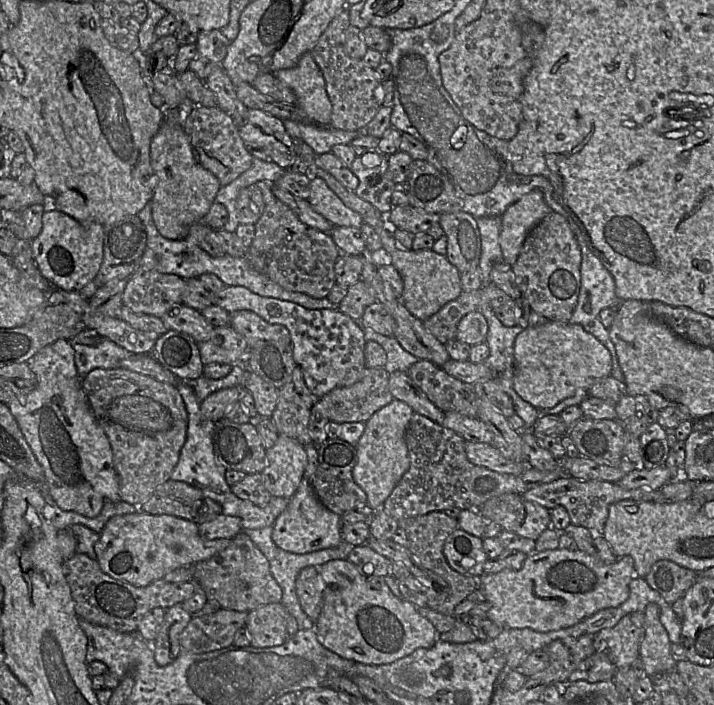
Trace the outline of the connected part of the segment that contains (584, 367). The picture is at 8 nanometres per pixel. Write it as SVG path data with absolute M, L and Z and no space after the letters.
M549 320L540 326L528 326L514 342L513 389L537 409L548 409L572 397L578 390L588 391L600 378L611 375L612 357L609 350L580 324Z

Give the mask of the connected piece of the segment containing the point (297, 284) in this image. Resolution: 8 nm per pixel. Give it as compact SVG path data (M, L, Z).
M272 199L255 224L255 238L248 255L265 256L266 276L283 288L310 297L326 298L336 284L334 266L342 255L330 233L303 223L289 206Z

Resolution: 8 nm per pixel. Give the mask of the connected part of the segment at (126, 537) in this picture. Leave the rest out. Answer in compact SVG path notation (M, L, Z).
M141 511L117 515L108 520L95 544L97 561L101 570L109 576L128 582L134 586L143 587L163 579L164 576L182 566L194 566L198 562L209 559L229 547L231 539L204 539L200 536L198 524L180 517L167 514L148 514Z

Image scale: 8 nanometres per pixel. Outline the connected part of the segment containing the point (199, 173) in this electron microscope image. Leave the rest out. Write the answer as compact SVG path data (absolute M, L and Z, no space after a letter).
M164 121L151 141L150 156L157 175L157 185L151 200L154 223L164 238L185 240L190 227L203 221L210 210L221 188L220 181L200 164L182 124Z

